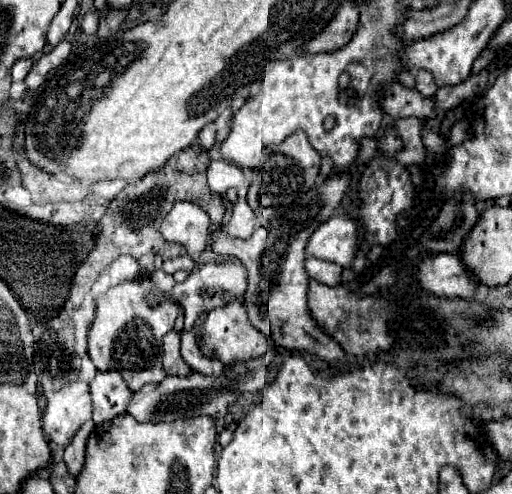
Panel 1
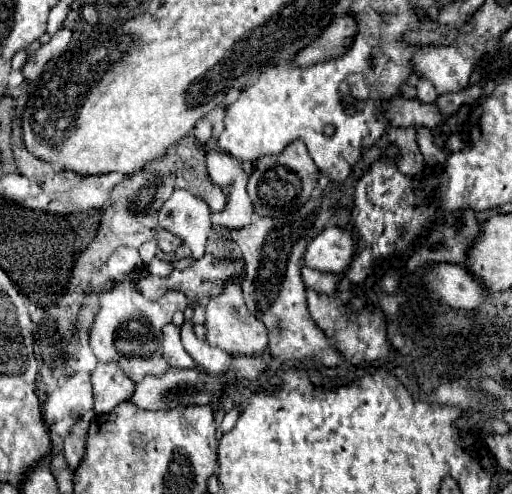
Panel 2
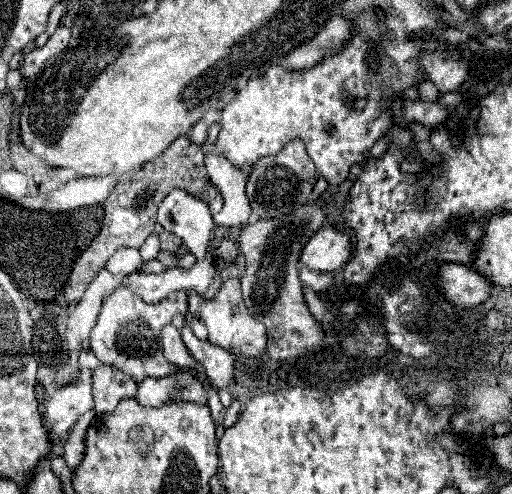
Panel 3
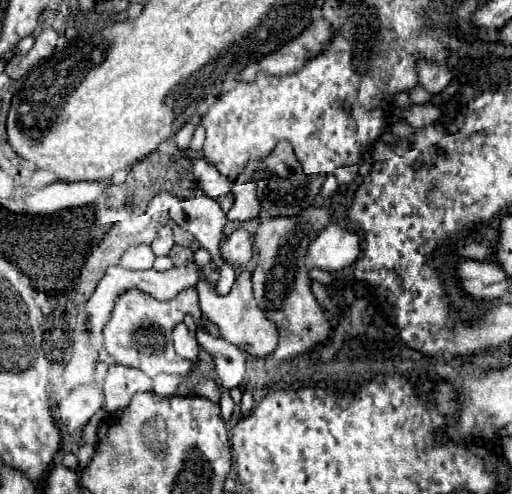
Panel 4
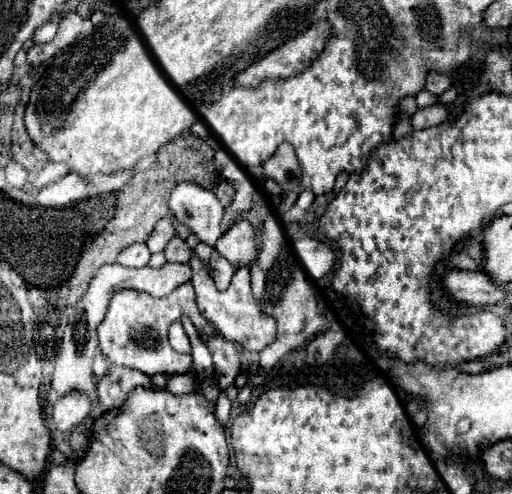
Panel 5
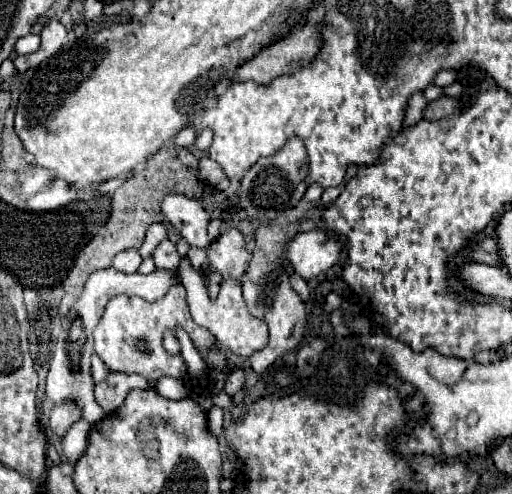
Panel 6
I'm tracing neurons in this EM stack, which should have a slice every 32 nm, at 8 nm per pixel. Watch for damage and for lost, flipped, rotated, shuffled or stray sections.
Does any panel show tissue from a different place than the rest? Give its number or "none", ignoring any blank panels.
none

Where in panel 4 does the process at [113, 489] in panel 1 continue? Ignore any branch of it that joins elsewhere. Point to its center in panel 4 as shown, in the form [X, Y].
[160, 467]

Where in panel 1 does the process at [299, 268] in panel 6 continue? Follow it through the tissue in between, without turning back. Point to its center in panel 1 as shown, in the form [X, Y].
[337, 241]

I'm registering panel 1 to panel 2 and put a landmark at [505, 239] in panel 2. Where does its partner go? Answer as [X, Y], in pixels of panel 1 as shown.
[505, 229]

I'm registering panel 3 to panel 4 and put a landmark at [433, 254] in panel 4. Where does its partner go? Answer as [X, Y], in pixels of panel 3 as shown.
[421, 257]

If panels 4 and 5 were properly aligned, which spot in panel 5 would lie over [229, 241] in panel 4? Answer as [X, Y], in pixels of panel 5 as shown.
[228, 236]

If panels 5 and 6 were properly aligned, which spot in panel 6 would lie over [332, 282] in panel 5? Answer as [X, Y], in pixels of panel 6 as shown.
[343, 274]

